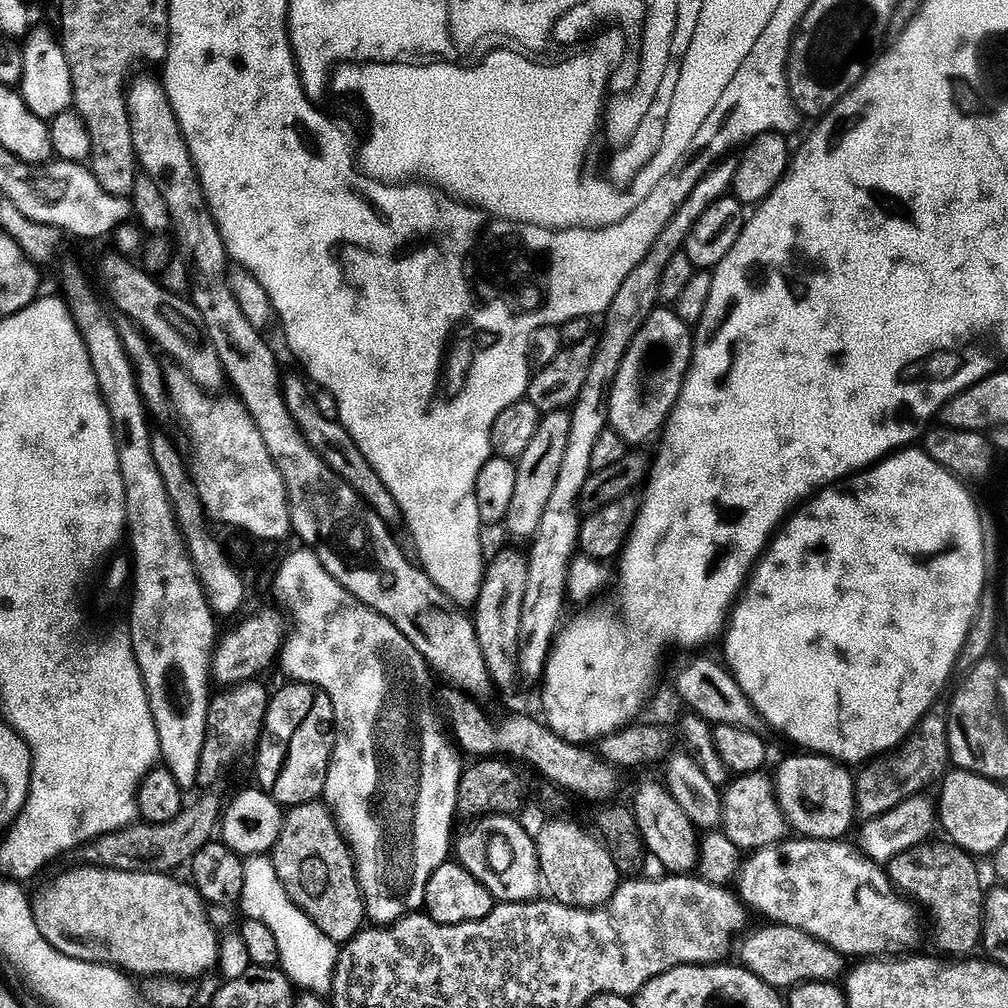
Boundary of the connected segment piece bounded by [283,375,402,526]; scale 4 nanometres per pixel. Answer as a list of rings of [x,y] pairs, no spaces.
[[[285,375],[283,377],[286,406],[297,426],[300,427],[300,433],[304,435],[309,446],[328,463],[330,470],[334,470],[334,474],[342,477],[367,502],[368,507],[375,510],[378,518],[382,518],[382,522],[386,522],[389,526],[399,525],[402,517],[398,502],[394,502],[394,494],[390,494],[382,478],[378,478],[374,466],[370,466],[366,454],[358,450],[354,438],[350,438],[350,434],[341,426],[340,421],[331,421],[319,413],[316,397],[309,381],[303,375],[300,376]]]

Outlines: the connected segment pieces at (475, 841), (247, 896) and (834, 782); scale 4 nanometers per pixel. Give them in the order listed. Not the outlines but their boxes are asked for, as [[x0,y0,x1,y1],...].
[[454,815,544,904],[240,855,339,997],[774,754,857,840]]

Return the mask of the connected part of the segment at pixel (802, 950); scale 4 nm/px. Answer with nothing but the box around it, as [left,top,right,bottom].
[738,922,846,990]

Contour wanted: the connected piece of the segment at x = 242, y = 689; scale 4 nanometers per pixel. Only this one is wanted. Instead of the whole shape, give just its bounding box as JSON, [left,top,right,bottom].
[199,679,270,785]

